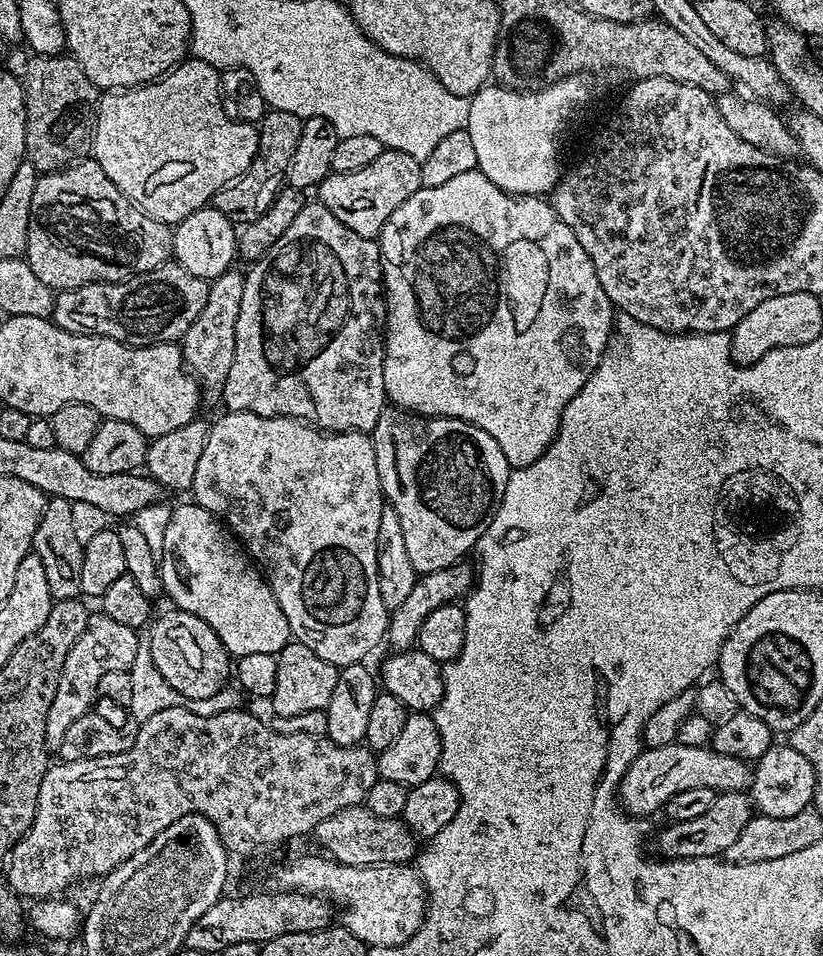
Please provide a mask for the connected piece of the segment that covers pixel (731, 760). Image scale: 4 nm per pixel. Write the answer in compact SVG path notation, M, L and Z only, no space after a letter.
M658 746L644 748L640 757L626 770L618 789L620 807L630 816L648 818L651 812L659 813L664 803L682 790L695 790L706 786L706 790L721 792L742 792L751 789L753 769L745 761L721 752L713 752L711 747L698 746Z

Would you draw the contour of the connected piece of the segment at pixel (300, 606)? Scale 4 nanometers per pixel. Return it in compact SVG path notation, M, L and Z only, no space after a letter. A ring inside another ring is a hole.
M225 411L223 415L217 424L213 423L208 429L206 450L202 450L202 458L198 458L198 471L194 474L190 489L191 499L223 521L232 535L240 541L244 551L262 569L262 575L272 588L274 598L278 598L278 606L282 606L282 614L286 614L288 631L295 643L310 646L310 650L314 650L318 658L326 658L326 662L335 664L337 669L345 668L347 664L367 661L367 656L385 639L390 615L390 609L382 606L382 594L378 594L380 575L376 565L376 539L378 522L386 501L384 492L380 489L378 462L374 458L371 435L363 432L325 432L313 428L311 424L285 416L259 416L249 412L230 411Z

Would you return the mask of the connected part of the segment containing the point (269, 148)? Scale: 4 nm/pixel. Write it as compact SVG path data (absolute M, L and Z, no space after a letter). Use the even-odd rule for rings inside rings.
M277 108L265 111L258 122L260 141L254 162L250 162L239 180L229 184L227 188L221 188L214 197L214 207L226 214L226 218L233 224L243 226L266 214L270 202L274 202L280 189L285 187L292 155L298 146L298 138L302 138L303 125L304 120L296 112Z

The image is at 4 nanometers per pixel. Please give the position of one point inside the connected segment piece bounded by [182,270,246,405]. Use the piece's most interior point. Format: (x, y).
(208, 347)

